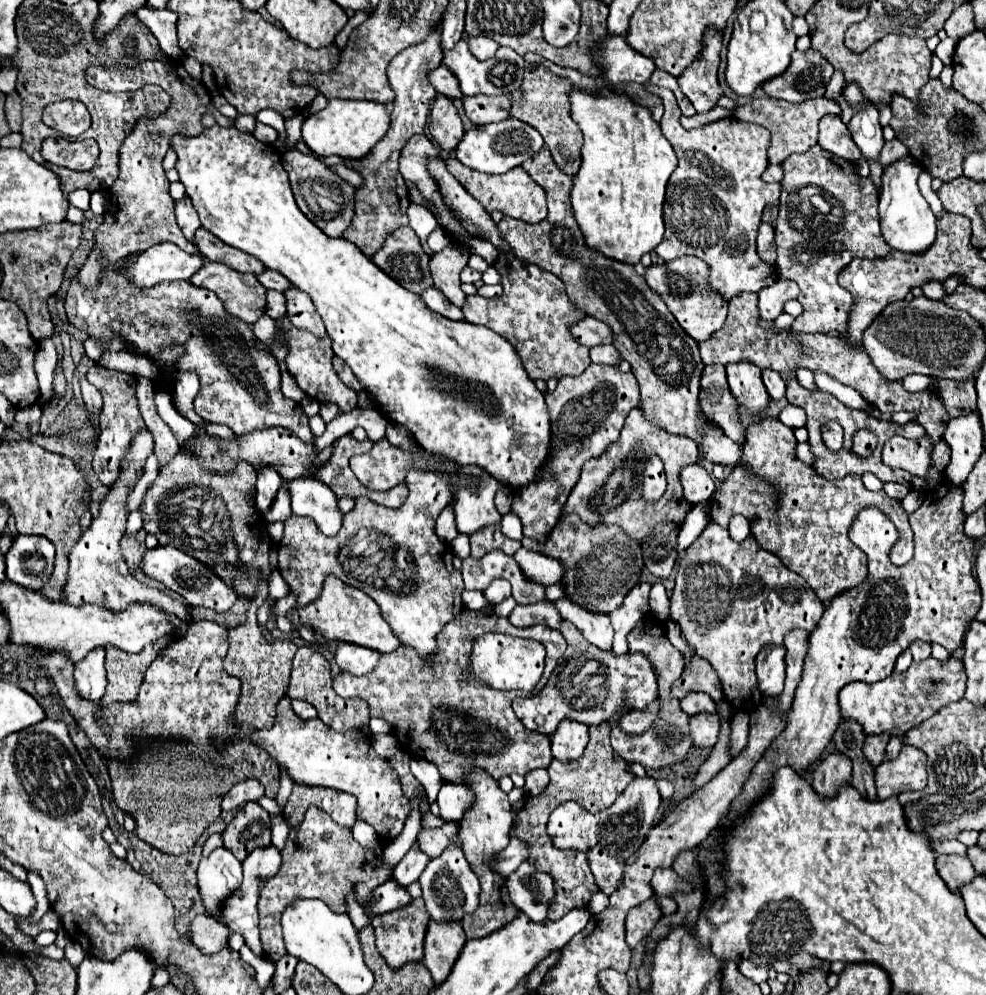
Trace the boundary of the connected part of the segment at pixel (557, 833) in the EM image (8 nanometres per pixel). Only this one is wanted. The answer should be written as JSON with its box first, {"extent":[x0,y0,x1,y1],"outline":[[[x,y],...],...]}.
{"extent":[548,778,660,894],"outline":[[[634,778],[622,796],[618,800],[602,810],[600,814],[590,814],[576,802],[566,802],[558,806],[550,814],[548,822],[548,834],[556,848],[562,850],[580,850],[588,854],[588,862],[592,868],[592,874],[596,878],[596,884],[604,894],[612,894],[624,878],[624,864],[626,860],[640,848],[640,844],[646,840],[648,830],[652,828],[652,820],[660,806],[660,792],[654,778]]]}

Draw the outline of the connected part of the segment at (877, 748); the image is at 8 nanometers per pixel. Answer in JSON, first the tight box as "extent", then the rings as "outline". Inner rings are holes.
{"extent":[864,734,888,766],"outline":[[[878,734],[878,736],[868,736],[864,742],[864,756],[872,766],[878,766],[884,760],[886,744],[888,744],[888,734]]]}

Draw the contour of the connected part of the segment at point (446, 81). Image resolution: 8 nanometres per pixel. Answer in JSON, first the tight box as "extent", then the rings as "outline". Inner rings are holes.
{"extent":[428,68,462,98],"outline":[[[434,68],[428,72],[428,82],[434,86],[434,90],[442,96],[448,98],[462,98],[462,94],[458,92],[458,80],[454,80],[454,76],[450,76],[448,68]]]}

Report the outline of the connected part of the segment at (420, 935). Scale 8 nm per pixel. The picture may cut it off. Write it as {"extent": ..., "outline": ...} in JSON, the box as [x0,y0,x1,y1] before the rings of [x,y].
{"extent":[372,898,430,968],"outline":[[[416,898],[406,908],[386,912],[386,914],[378,914],[372,918],[372,928],[376,934],[376,948],[384,956],[384,960],[390,964],[390,968],[400,968],[406,962],[420,962],[422,960],[424,934],[426,934],[428,922],[430,922],[430,916],[426,912],[422,898]]]}

